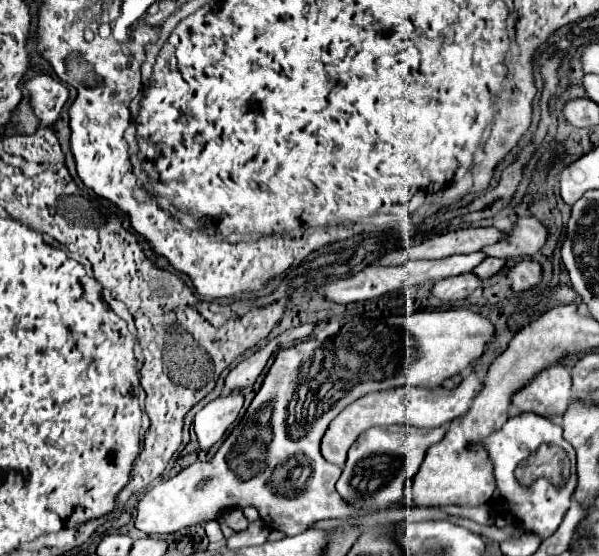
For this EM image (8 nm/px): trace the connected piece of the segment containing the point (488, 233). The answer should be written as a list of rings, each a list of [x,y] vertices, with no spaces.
[[[478,227],[478,229],[460,229],[452,233],[438,235],[420,245],[408,247],[408,251],[392,251],[382,255],[380,265],[402,265],[406,259],[442,259],[456,253],[480,251],[486,245],[498,243],[506,237],[506,231],[496,227]]]

